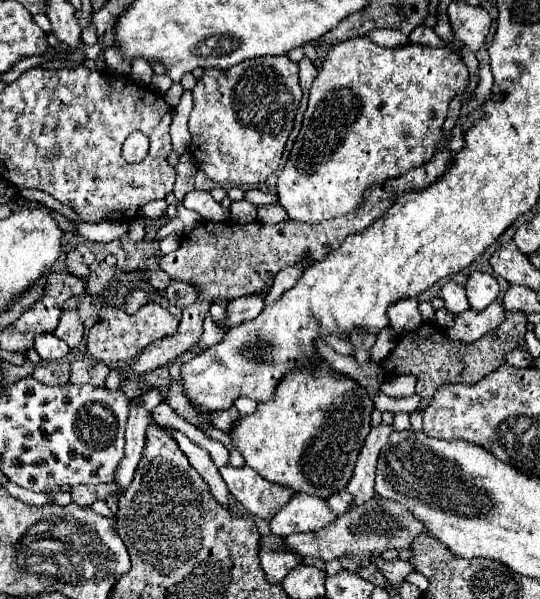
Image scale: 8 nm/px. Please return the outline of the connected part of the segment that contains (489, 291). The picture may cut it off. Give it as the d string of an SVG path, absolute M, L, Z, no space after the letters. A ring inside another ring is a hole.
M478 270L468 276L468 282L466 282L464 288L466 288L466 296L468 296L472 310L484 310L500 294L498 280L490 274L478 272Z

